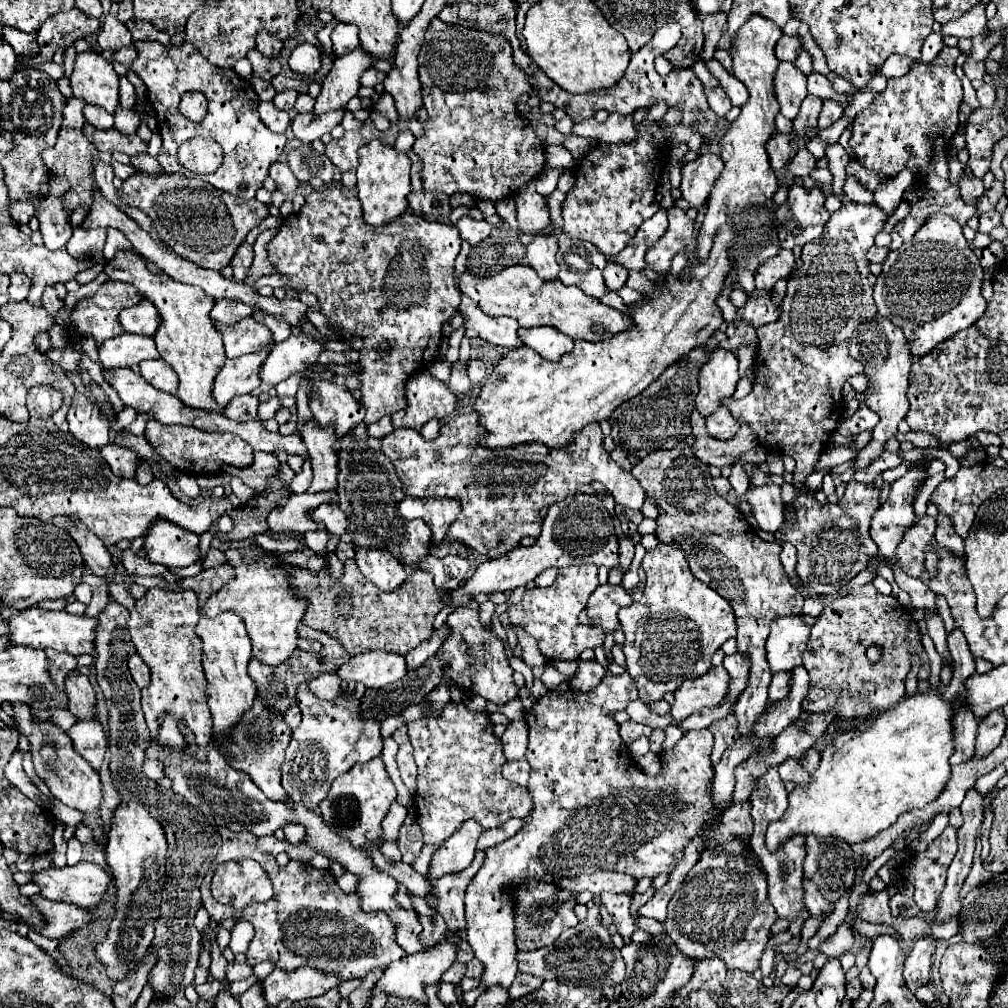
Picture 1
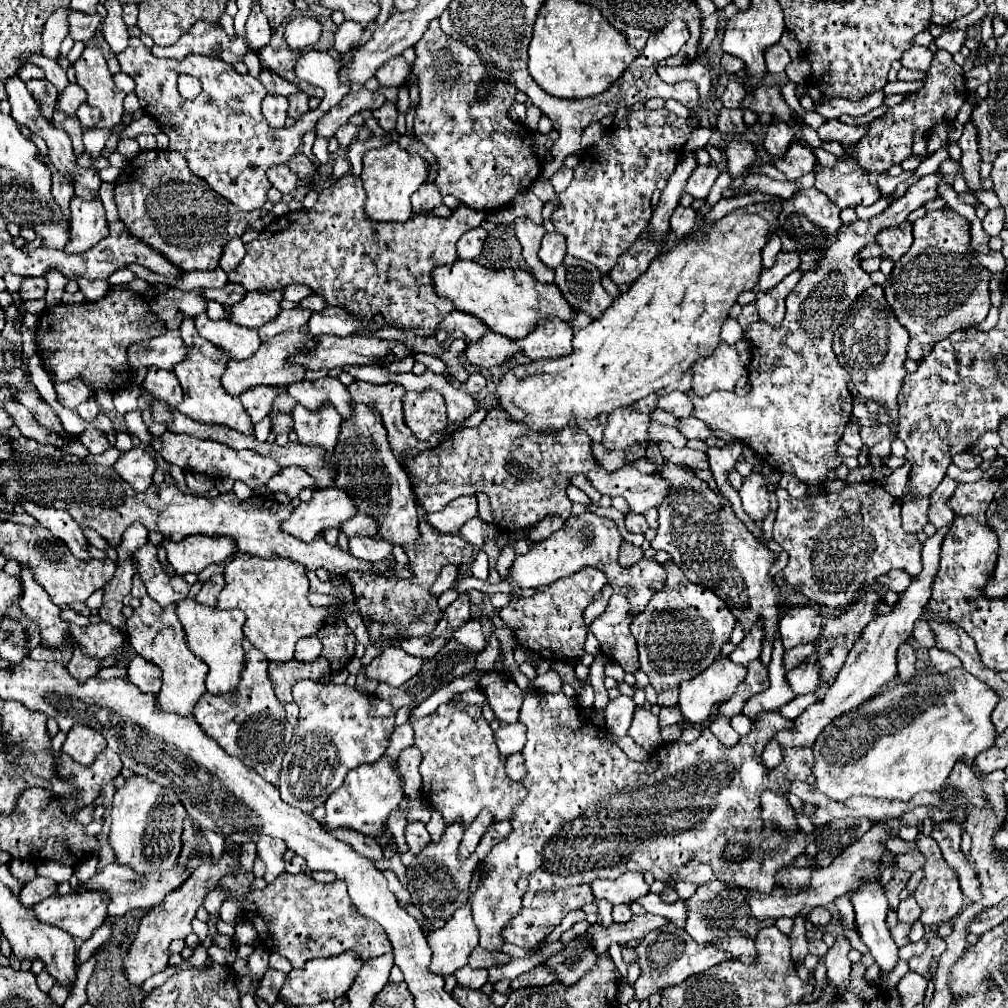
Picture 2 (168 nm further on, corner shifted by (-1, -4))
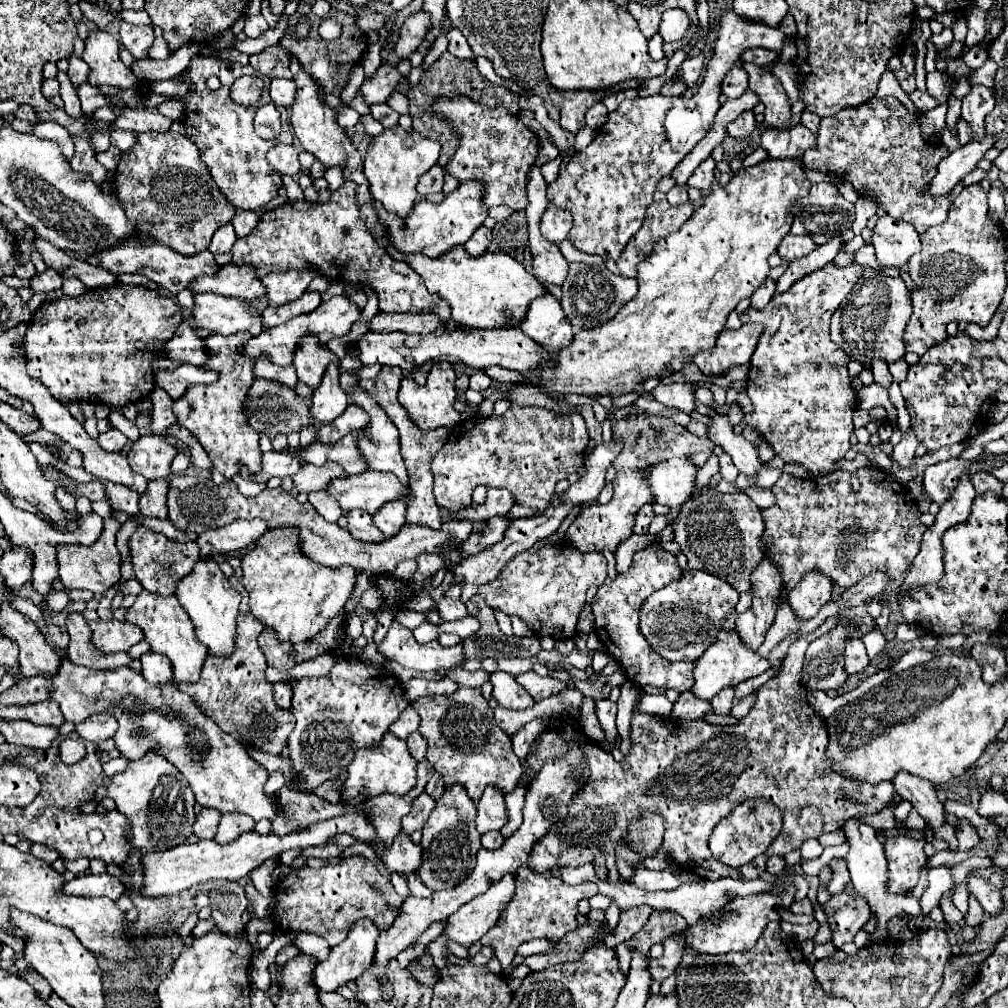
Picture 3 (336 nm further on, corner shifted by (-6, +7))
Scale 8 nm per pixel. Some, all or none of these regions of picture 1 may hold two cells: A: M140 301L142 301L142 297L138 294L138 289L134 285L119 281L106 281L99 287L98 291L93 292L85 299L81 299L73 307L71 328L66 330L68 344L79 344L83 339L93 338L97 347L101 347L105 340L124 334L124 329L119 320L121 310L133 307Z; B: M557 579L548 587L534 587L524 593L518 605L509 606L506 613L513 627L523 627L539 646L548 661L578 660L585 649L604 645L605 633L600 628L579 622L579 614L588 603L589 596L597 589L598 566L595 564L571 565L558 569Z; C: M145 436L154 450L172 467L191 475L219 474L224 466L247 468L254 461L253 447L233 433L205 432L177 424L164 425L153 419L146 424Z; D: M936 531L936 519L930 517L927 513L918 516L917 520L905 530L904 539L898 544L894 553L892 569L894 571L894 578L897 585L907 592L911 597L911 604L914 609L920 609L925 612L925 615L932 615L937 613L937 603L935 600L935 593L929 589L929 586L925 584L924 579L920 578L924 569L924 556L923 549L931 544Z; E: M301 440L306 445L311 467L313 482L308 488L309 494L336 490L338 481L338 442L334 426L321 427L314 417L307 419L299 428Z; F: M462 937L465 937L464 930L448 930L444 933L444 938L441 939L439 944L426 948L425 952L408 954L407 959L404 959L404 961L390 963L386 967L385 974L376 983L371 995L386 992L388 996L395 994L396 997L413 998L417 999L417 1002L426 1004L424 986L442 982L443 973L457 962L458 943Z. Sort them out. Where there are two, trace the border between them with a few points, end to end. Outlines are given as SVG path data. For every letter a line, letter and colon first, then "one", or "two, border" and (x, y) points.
A: one
B: one
C: one
D: two, border (893, 562), (895, 561), (906, 574), (919, 578)
E: one
F: one

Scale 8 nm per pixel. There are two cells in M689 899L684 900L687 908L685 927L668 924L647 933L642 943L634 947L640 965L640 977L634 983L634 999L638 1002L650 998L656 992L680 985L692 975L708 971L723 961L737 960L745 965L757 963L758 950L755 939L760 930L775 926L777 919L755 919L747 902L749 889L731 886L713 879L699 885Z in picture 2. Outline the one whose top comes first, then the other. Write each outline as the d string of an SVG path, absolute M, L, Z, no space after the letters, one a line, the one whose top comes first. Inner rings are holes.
M713 879L699 885L696 892L689 899L684 900L687 908L685 927L686 933L700 946L711 945L718 951L727 952L733 960L753 965L757 963L758 950L755 939L760 930L775 926L777 919L755 919L750 912L747 902L749 889L731 886L721 880Z
M668 924L647 933L642 943L634 947L637 957L635 963L640 965L640 977L634 983L634 999L638 1002L650 998L656 992L663 989L680 985L692 975L708 971L711 967L722 964L723 961L731 961L731 955L724 951L718 951L711 945L700 946L684 928Z

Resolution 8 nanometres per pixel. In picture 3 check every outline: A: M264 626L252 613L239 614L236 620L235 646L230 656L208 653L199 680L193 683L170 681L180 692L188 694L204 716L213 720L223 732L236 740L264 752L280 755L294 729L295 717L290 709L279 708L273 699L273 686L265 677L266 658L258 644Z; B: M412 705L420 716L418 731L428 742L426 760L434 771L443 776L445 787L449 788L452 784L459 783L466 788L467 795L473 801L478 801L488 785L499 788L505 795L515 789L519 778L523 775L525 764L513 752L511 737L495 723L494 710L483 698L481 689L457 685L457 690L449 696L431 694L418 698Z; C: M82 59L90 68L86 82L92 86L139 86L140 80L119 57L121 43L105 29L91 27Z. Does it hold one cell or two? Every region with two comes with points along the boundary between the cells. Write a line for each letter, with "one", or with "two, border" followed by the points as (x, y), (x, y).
A: one
B: one
C: one

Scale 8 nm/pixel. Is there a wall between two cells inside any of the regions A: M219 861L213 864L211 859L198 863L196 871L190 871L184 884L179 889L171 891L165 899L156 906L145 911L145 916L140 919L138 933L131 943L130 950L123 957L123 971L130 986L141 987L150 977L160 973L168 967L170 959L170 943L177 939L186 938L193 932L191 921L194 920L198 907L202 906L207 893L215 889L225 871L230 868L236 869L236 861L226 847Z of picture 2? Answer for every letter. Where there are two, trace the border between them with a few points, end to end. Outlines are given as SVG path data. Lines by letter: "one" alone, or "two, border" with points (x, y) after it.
A: one

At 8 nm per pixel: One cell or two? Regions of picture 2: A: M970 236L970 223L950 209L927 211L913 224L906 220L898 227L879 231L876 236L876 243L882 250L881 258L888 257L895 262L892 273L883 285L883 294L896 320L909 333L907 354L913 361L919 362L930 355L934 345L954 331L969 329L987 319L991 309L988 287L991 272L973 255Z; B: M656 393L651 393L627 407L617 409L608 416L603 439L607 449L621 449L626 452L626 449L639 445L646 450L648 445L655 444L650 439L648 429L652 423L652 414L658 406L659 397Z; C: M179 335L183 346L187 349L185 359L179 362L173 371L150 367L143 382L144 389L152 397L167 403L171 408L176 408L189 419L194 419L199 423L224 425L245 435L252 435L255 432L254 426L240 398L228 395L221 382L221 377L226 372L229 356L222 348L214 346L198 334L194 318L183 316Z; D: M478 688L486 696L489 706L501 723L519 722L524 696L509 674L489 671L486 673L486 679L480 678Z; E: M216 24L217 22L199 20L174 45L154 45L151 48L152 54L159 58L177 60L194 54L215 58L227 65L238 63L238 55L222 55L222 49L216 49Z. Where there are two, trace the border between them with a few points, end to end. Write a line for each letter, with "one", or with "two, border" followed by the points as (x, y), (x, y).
A: two, border (913, 224), (910, 246), (898, 260), (894, 261)
B: one
C: two, border (173, 371), (182, 392), (182, 400), (174, 407)
D: one
E: one

